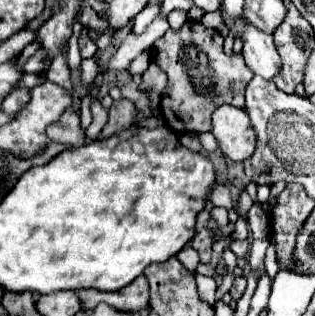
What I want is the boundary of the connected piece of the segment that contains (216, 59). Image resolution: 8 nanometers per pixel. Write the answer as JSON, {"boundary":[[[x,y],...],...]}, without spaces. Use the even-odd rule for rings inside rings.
{"boundary":[[[188,20],[178,30],[168,30],[152,44],[152,60],[166,72],[168,86],[160,98],[160,110],[166,124],[176,134],[208,132],[212,112],[222,104],[244,108],[244,90],[254,76],[244,64],[242,54],[226,56],[222,50],[224,38],[218,30],[206,28],[200,22]]]}

